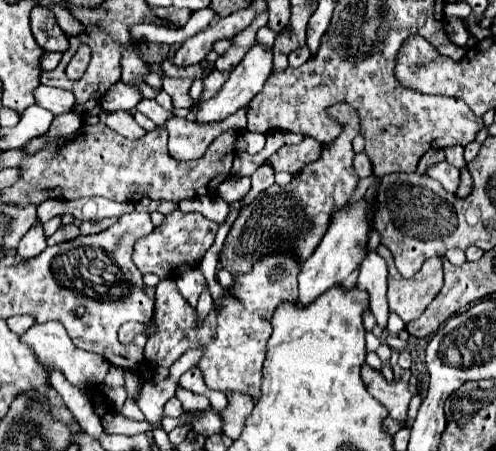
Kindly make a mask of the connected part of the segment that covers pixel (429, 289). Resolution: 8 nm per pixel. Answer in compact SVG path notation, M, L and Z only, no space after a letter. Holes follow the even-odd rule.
M385 245L377 247L377 253L387 261L389 267L389 311L397 313L405 323L417 319L427 305L433 301L433 297L439 293L443 285L443 263L441 259L429 259L423 263L419 273L415 273L411 279L403 279L395 265L389 249ZM405 297L405 305L401 305L399 299Z

